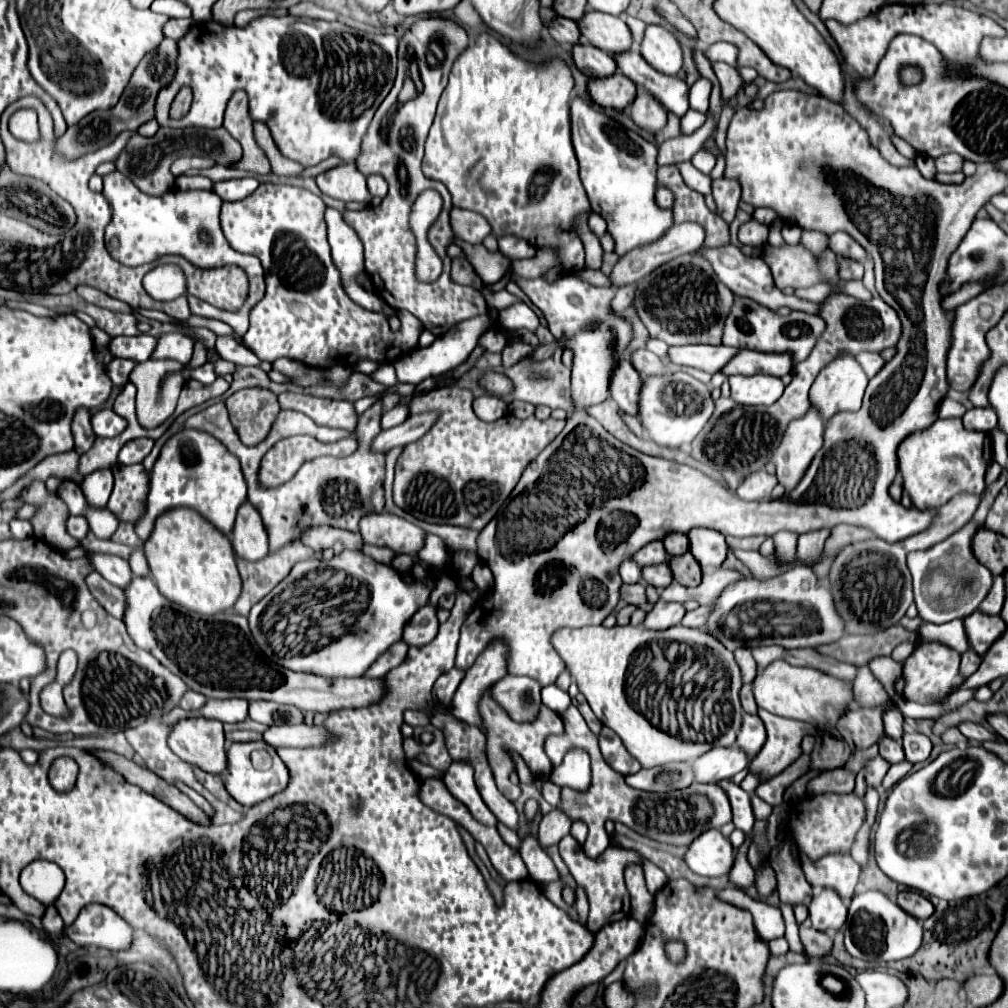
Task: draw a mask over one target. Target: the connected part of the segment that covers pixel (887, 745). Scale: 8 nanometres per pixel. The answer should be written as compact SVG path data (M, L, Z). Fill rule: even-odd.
M883 736L879 740L879 756L883 760L887 760L889 764L897 764L897 762L903 762L905 760L905 754L903 754L903 748L899 742L895 742L893 738L889 736Z

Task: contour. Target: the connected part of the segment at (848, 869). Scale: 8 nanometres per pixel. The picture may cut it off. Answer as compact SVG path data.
M829 854L817 862L811 862L809 858L801 858L801 866L807 882L815 890L831 888L843 900L853 898L861 868L849 854Z

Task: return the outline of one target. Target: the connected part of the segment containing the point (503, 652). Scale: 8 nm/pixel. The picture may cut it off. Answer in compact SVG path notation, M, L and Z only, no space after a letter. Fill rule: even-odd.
M503 640L491 642L475 660L475 664L467 670L463 682L459 684L455 698L451 702L451 714L463 722L471 722L481 728L477 702L491 684L505 678L507 672L507 654L509 648Z

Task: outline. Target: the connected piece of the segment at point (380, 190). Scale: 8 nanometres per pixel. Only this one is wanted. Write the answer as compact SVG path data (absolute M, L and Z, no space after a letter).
M377 174L369 175L367 177L367 187L373 196L383 198L383 196L387 194L387 182Z

